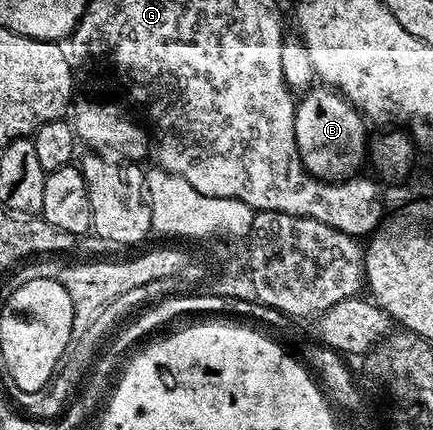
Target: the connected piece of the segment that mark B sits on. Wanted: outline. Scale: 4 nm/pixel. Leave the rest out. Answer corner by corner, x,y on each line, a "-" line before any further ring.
316,87
298,98
295,106
295,138
307,170
321,181
346,182
365,165
369,153
368,122
362,113
330,87

